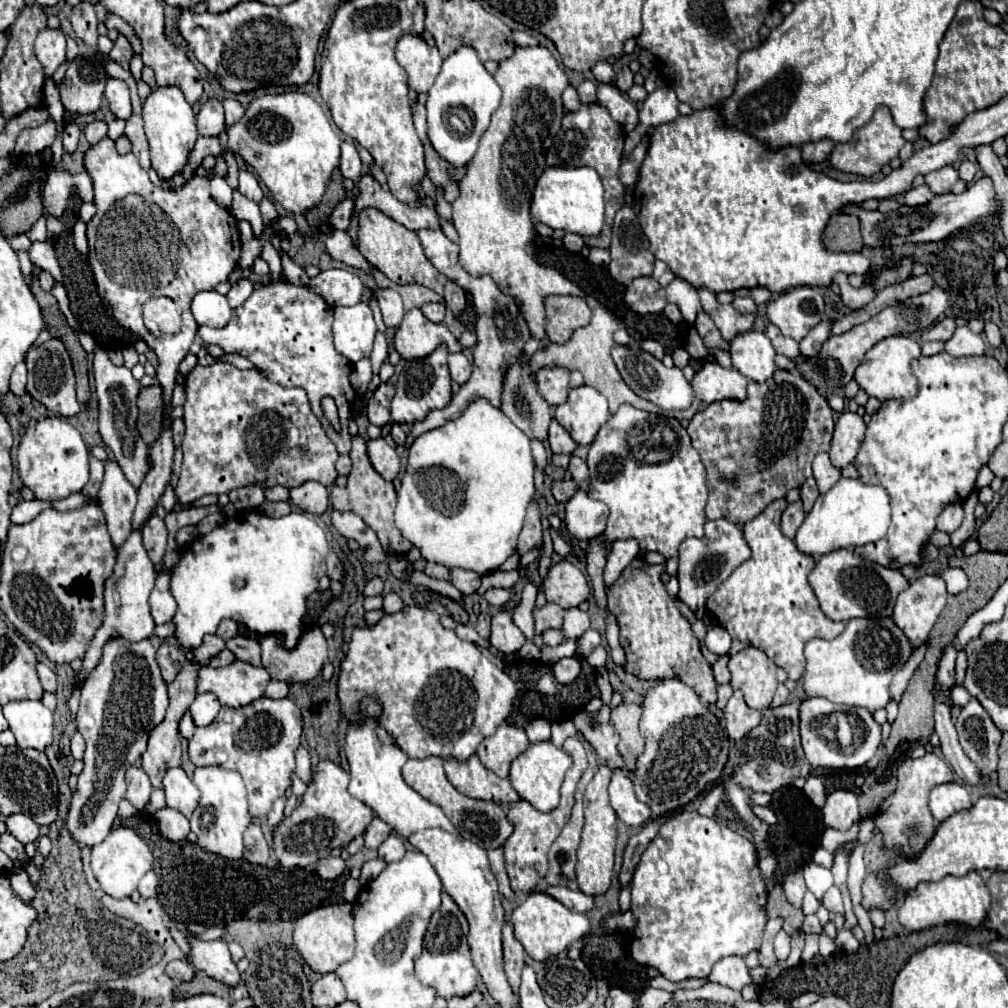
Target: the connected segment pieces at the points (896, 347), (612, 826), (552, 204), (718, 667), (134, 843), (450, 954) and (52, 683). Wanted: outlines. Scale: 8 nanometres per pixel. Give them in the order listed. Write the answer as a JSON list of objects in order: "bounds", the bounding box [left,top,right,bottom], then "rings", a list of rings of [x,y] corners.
[{"bounds":[855,335,921,401],"rings":[[[907,335],[885,337],[865,353],[865,359],[855,369],[855,381],[859,383],[861,389],[867,391],[869,397],[877,397],[879,401],[891,397],[911,399],[917,393],[917,377],[911,373],[911,361],[917,359],[919,355],[921,355],[921,347],[913,337]]]},{"bounds":[577,765,617,895],"rings":[[[601,765],[585,791],[585,827],[583,827],[583,837],[577,851],[577,883],[579,883],[579,889],[587,895],[605,893],[613,879],[617,815],[609,805],[609,793],[607,793],[611,773],[613,773],[611,767]]]},{"bounds":[531,167,605,237],"rings":[[[549,167],[537,181],[531,201],[531,215],[549,225],[551,229],[563,229],[567,233],[577,233],[581,237],[595,237],[603,229],[605,217],[605,189],[601,177],[591,167]]]},{"bounds":[713,655,731,685],"rings":[[[721,655],[719,661],[713,665],[713,675],[715,675],[715,683],[717,683],[717,685],[729,683],[729,679],[731,679],[729,669],[727,669],[727,661],[729,661],[729,657],[727,657],[727,655]]]},{"bounds":[91,827,153,899],"rings":[[[127,827],[113,829],[105,837],[103,843],[93,847],[93,853],[91,853],[91,867],[93,867],[93,873],[95,873],[101,889],[107,895],[117,897],[117,899],[129,897],[137,889],[137,883],[143,877],[143,873],[147,873],[151,869],[151,865],[153,865],[151,849],[147,847],[147,843],[141,837],[137,837],[137,833],[133,829],[127,829]]]},{"bounds":[415,893,479,999],"rings":[[[443,893],[443,903],[431,917],[429,929],[423,937],[423,953],[415,959],[415,973],[417,979],[423,985],[429,985],[437,991],[439,997],[451,999],[451,997],[465,997],[477,987],[479,971],[475,969],[469,953],[469,943],[467,943],[467,933],[469,925],[457,903]]]},{"bounds":[37,663,57,693],"rings":[[[39,663],[37,665],[37,675],[39,675],[41,685],[43,685],[45,691],[49,691],[49,693],[55,693],[57,691],[57,675],[45,663]]]}]

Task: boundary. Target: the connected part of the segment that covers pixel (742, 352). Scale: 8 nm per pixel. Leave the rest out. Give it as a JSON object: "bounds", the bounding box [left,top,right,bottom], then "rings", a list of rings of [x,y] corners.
{"bounds":[729,331,775,381],"rings":[[[745,331],[739,333],[729,343],[731,363],[733,367],[743,373],[747,379],[753,381],[767,381],[775,373],[775,349],[765,333],[759,331]]]}

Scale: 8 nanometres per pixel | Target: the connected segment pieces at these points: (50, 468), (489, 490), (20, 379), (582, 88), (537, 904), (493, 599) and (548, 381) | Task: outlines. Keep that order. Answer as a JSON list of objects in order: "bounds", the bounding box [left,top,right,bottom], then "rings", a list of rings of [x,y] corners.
[{"bounds":[17,417,89,501],"rings":[[[47,417],[29,427],[21,437],[17,451],[17,471],[25,487],[29,487],[37,499],[55,501],[69,497],[83,489],[89,481],[89,451],[79,431],[61,417]]]},{"bounds":[395,399,533,575],"rings":[[[477,399],[461,417],[423,433],[413,441],[395,507],[395,525],[405,539],[421,549],[421,555],[427,561],[441,563],[447,569],[461,567],[489,575],[515,553],[525,511],[533,501],[533,495],[533,457],[529,437],[515,427],[501,409],[495,409],[485,399]]]},{"bounds":[9,363,27,395],"rings":[[[19,363],[19,365],[15,365],[15,369],[11,373],[9,387],[15,395],[25,395],[25,383],[27,383],[27,367],[25,367],[25,363]]]},{"bounds":[577,79,597,103],"rings":[[[585,79],[579,87],[577,87],[577,93],[581,97],[581,103],[597,103],[597,97],[595,97],[595,91],[597,91],[597,85],[589,79]]]},{"bounds":[511,891,591,961],"rings":[[[541,891],[529,893],[529,897],[513,911],[511,921],[515,927],[515,937],[523,943],[527,955],[535,961],[545,961],[553,955],[559,955],[573,941],[581,939],[591,931],[591,921],[587,919],[585,913],[573,913],[561,901]]]},{"bounds":[485,587,513,607],"rings":[[[495,587],[487,589],[485,599],[487,599],[491,605],[495,605],[495,607],[505,607],[505,605],[509,605],[509,603],[513,601],[509,589],[495,589]]]},{"bounds":[537,367,569,407],"rings":[[[541,367],[537,371],[537,393],[549,407],[561,405],[569,393],[569,371],[563,367]]]}]

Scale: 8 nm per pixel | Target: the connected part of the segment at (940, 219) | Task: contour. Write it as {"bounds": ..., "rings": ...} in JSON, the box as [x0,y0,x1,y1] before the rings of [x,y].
{"bounds":[841,175,1001,247],"rings":[[[981,175],[979,179],[971,181],[967,189],[959,195],[947,193],[947,195],[937,195],[933,197],[927,205],[919,207],[907,207],[903,205],[901,209],[893,213],[879,213],[879,211],[867,211],[861,205],[845,205],[841,211],[849,215],[859,215],[861,219],[861,235],[863,243],[869,247],[899,247],[903,243],[917,243],[917,241],[941,241],[949,237],[955,229],[967,227],[971,221],[987,215],[997,215],[1001,209],[997,193],[993,189],[993,181],[987,175]]]}

